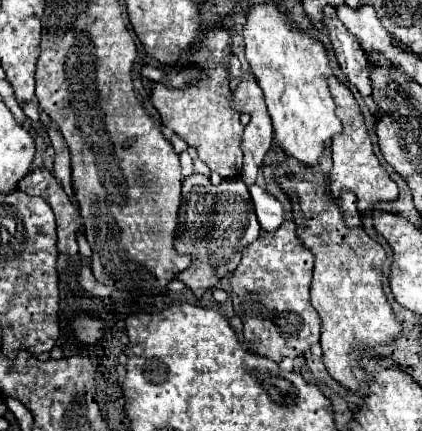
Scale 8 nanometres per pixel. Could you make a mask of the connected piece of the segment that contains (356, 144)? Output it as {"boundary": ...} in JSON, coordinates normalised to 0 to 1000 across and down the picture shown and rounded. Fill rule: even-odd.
{"boundary":[[[780,174],[775,183],[780,193],[780,211],[784,211],[784,225],[799,244],[799,271],[808,276],[813,285],[813,304],[799,309],[789,318],[789,387],[784,387],[784,448],[794,457],[803,457],[803,448],[813,439],[827,439],[846,452],[846,485],[860,494],[870,490],[874,480],[884,480],[889,471],[898,466],[936,466],[941,452],[945,452],[945,439],[941,429],[927,420],[927,411],[917,406],[917,397],[903,387],[898,369],[889,364],[884,355],[884,336],[879,336],[879,323],[874,323],[874,309],[865,299],[865,276],[851,258],[851,244],[836,225],[836,216],[799,188],[794,174]]]}

